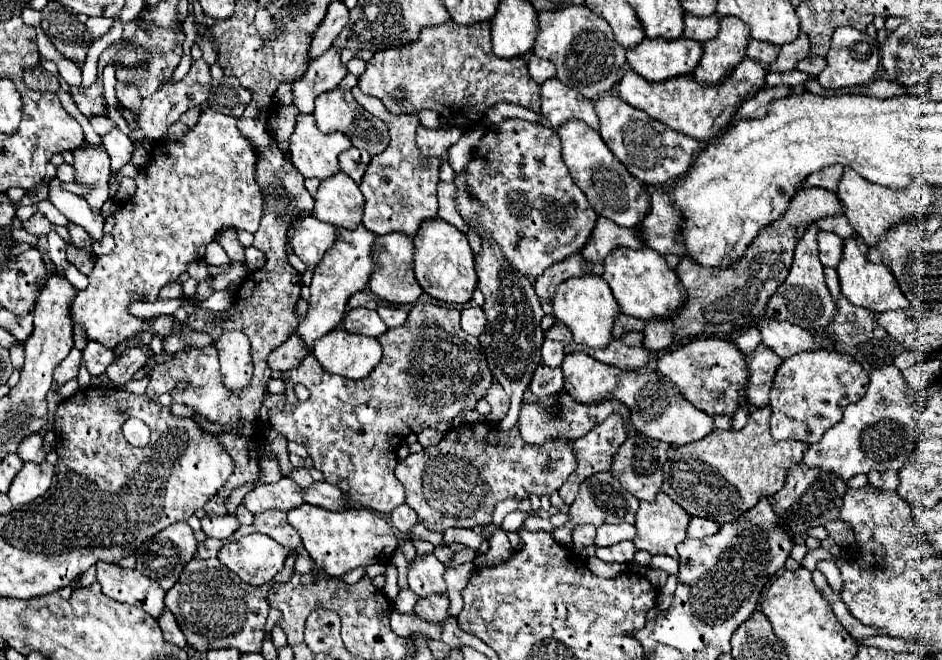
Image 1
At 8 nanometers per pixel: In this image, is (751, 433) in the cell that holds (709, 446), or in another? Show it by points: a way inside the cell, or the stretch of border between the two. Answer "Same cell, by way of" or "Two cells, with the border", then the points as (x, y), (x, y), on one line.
Same cell, by way of (722, 441), (734, 449)

